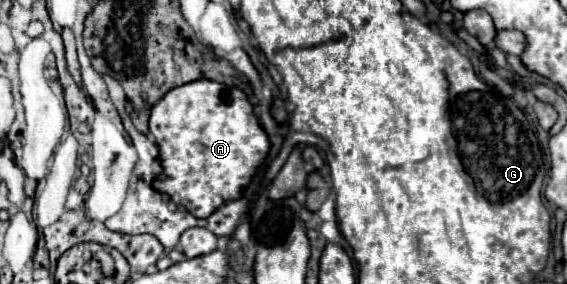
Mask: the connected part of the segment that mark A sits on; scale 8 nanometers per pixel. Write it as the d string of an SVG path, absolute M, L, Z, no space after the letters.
M206 78L172 88L160 102L156 102L150 114L150 132L156 138L164 168L154 180L154 188L168 194L196 218L208 218L224 202L238 200L270 152L268 134L260 126L248 96L240 88Z

